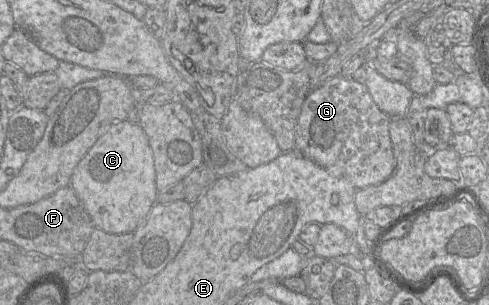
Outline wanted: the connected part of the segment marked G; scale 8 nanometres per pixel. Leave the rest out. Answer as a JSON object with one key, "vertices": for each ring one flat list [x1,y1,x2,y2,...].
{"vertices":[[336,75,313,89,305,99,298,120,294,150,325,168,332,176,347,179,357,190,377,185,386,181,395,169,394,150,389,134,390,119,376,105,364,83]]}

